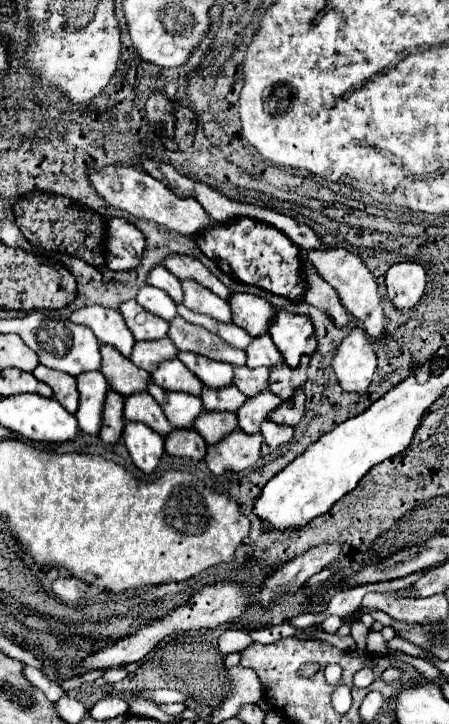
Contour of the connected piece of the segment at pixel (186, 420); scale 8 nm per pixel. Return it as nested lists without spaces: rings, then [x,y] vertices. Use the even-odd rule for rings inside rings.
[[[148,382],[148,392],[158,400],[166,418],[174,428],[192,428],[196,416],[202,410],[202,400],[188,392],[170,392],[154,382]]]

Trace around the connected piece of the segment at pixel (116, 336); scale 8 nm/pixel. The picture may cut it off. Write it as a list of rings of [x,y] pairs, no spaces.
[[[92,304],[74,310],[70,314],[70,320],[74,324],[88,326],[100,344],[110,344],[116,350],[120,350],[124,356],[130,356],[136,340],[118,310]]]

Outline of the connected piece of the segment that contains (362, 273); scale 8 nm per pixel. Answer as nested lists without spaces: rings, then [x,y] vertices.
[[[322,248],[322,250],[308,250],[306,258],[314,264],[314,268],[318,270],[318,274],[338,292],[342,306],[356,318],[360,320],[362,328],[378,338],[384,332],[384,322],[386,316],[382,312],[382,300],[378,296],[378,286],[374,282],[374,276],[370,274],[370,270],[366,268],[366,264],[352,252],[344,250],[344,248]]]

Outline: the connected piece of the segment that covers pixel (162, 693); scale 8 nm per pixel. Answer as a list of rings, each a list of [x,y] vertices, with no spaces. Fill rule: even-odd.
[[[144,690],[144,692],[138,692],[142,694],[142,698],[148,698],[148,700],[156,700],[156,704],[162,704],[162,702],[184,702],[186,698],[176,692],[176,690]]]

